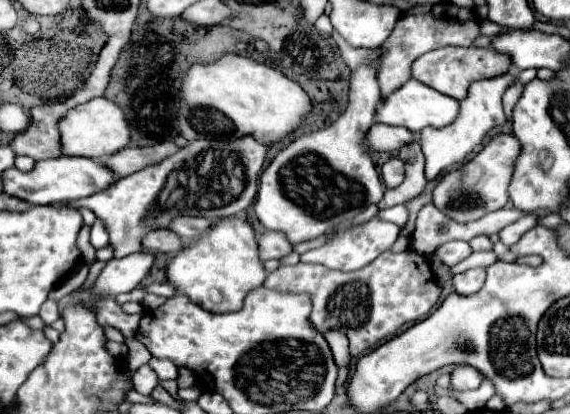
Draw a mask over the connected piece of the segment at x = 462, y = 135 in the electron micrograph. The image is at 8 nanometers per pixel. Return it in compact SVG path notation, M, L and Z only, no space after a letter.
M503 73L499 77L493 79L483 79L483 81L475 81L469 87L467 97L459 103L459 117L443 127L443 129L423 129L419 135L421 139L421 147L425 153L425 175L429 181L437 179L445 169L455 169L453 165L463 165L467 161L467 155L475 151L475 147L479 147L485 139L485 135L497 127L505 123L505 113L502 105L503 93L507 91L507 87L515 83L515 77L511 73Z

